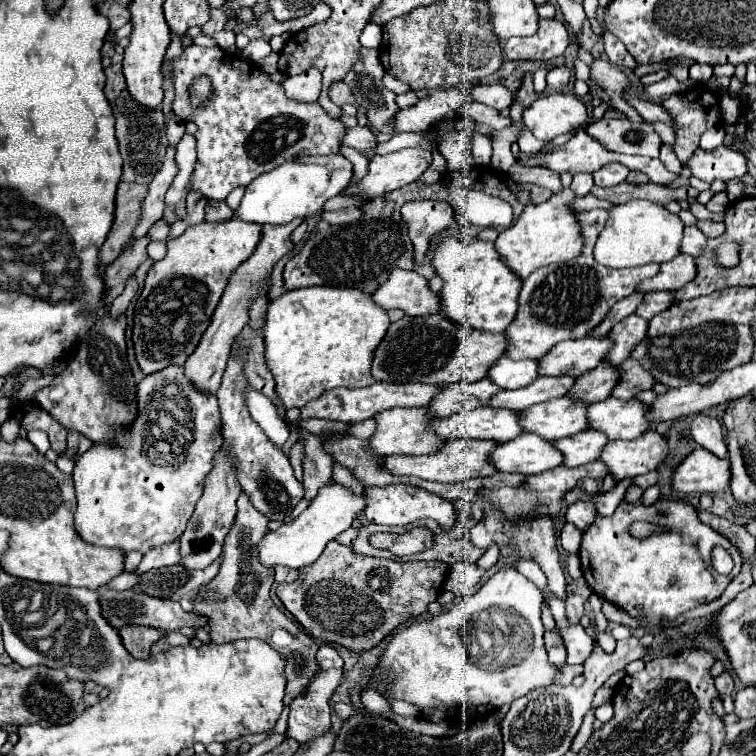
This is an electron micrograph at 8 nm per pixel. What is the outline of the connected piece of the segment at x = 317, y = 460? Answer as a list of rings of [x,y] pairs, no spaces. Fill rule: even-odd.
[[[301,429],[301,437],[307,439],[307,451],[311,451],[303,463],[305,479],[302,481],[304,499],[310,501],[319,493],[319,487],[325,487],[329,481],[333,481],[333,463],[327,459],[327,455],[323,455],[323,451],[319,451],[319,439],[313,433]]]

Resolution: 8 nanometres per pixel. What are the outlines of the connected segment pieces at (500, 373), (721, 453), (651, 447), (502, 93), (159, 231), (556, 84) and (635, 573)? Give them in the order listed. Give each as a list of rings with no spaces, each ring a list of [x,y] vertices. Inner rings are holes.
[[[499,357],[487,371],[487,379],[501,389],[519,389],[535,381],[535,361],[513,361]]]
[[[695,415],[691,421],[691,437],[697,445],[701,445],[703,449],[715,453],[717,457],[725,457],[727,455],[727,445],[723,441],[723,431],[721,431],[721,423],[713,417],[705,417]]]
[[[655,431],[633,441],[609,441],[601,449],[599,461],[605,463],[607,473],[619,483],[627,477],[637,477],[653,471],[667,455],[667,441]]]
[[[477,83],[471,87],[471,99],[477,101],[477,103],[483,103],[483,105],[489,105],[497,111],[505,109],[505,107],[511,107],[513,103],[513,93],[507,91],[501,83]]]
[[[163,219],[159,223],[155,223],[149,231],[149,241],[165,241],[169,235],[169,225],[163,223]]]
[[[553,67],[547,73],[547,87],[555,91],[563,91],[569,85],[569,79],[571,79],[571,71],[567,67]]]
[[[659,501],[653,507],[621,503],[611,517],[597,515],[595,523],[583,533],[579,559],[589,587],[603,599],[625,609],[631,617],[643,621],[647,629],[657,627],[659,623],[651,621],[659,621],[663,615],[675,619],[697,605],[719,599],[725,587],[739,575],[743,563],[739,549],[729,539],[703,525],[695,509],[679,501]],[[633,521],[649,521],[669,527],[671,531],[637,541],[627,531]],[[715,545],[725,547],[733,555],[735,567],[729,575],[719,575],[711,565],[711,551]]]

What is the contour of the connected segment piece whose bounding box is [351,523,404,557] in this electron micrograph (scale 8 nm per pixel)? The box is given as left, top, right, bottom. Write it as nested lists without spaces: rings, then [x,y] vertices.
[[[367,523],[359,529],[357,539],[353,541],[351,549],[359,555],[367,555],[367,557],[383,557],[383,549],[375,549],[369,545],[369,535],[377,533],[377,531],[387,531],[387,533],[404,533],[404,527],[389,527],[385,525],[375,525],[375,523]]]

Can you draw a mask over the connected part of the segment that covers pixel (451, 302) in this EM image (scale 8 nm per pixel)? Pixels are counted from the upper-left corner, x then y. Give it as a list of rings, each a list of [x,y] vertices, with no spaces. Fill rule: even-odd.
[[[445,237],[435,249],[431,257],[431,265],[435,273],[443,279],[443,289],[439,291],[439,303],[441,303],[441,313],[445,313],[447,319],[463,327],[475,327],[489,333],[505,331],[507,323],[511,323],[515,315],[515,307],[519,307],[517,297],[519,297],[521,279],[515,279],[515,275],[511,275],[511,271],[507,271],[507,267],[499,263],[499,255],[495,255],[495,247],[491,245],[491,241],[479,241],[479,239],[461,241],[457,237]]]

